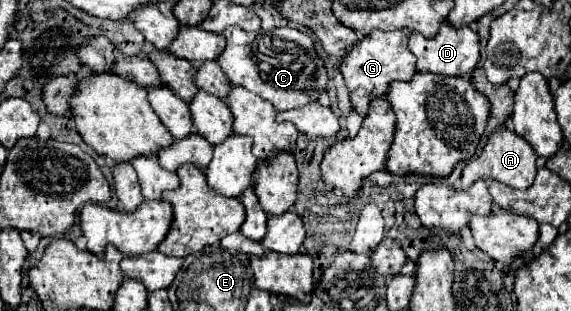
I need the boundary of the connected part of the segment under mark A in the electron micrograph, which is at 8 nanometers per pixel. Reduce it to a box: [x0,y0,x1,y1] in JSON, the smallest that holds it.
[461,126,537,190]

